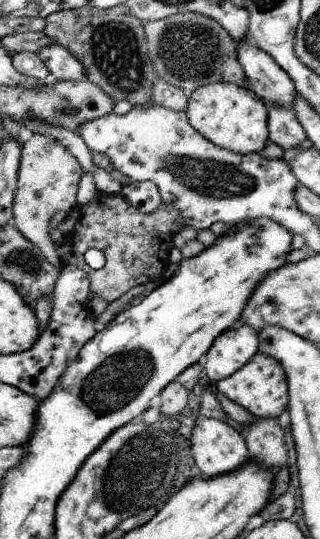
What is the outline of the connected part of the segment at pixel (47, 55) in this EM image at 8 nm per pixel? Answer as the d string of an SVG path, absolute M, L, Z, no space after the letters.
M54 43L38 52L55 81L79 81L86 76L85 67L64 46Z

